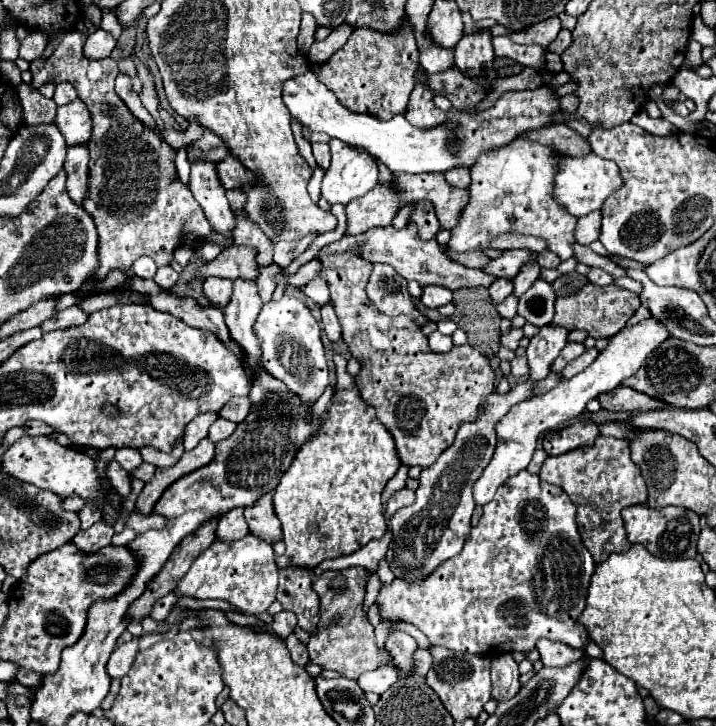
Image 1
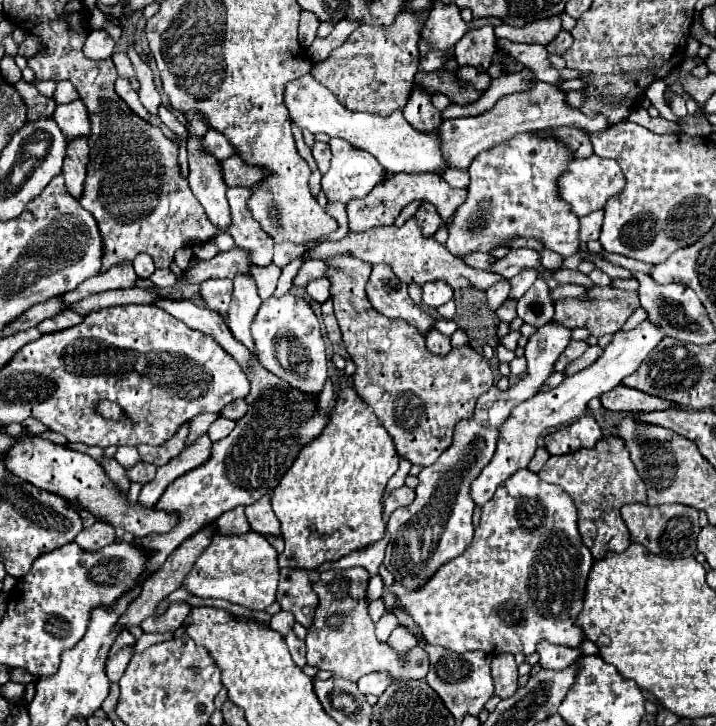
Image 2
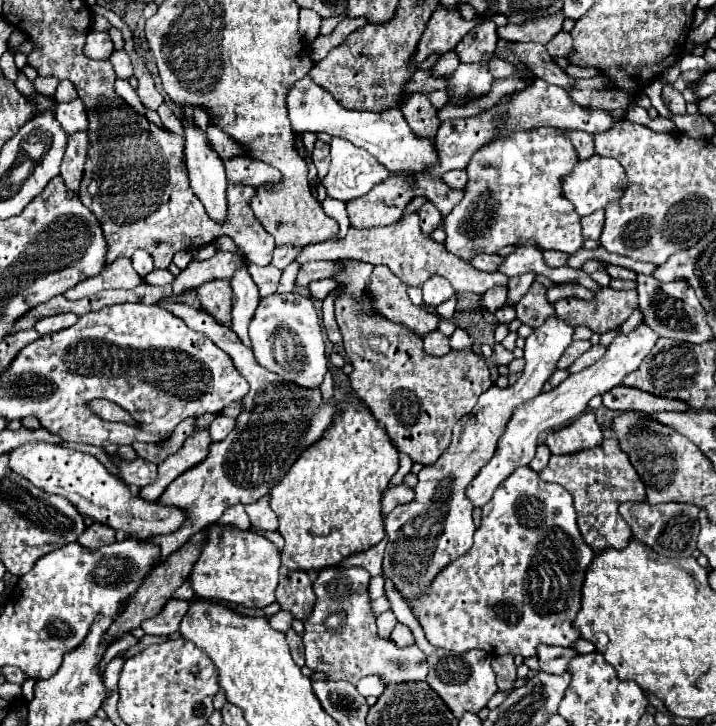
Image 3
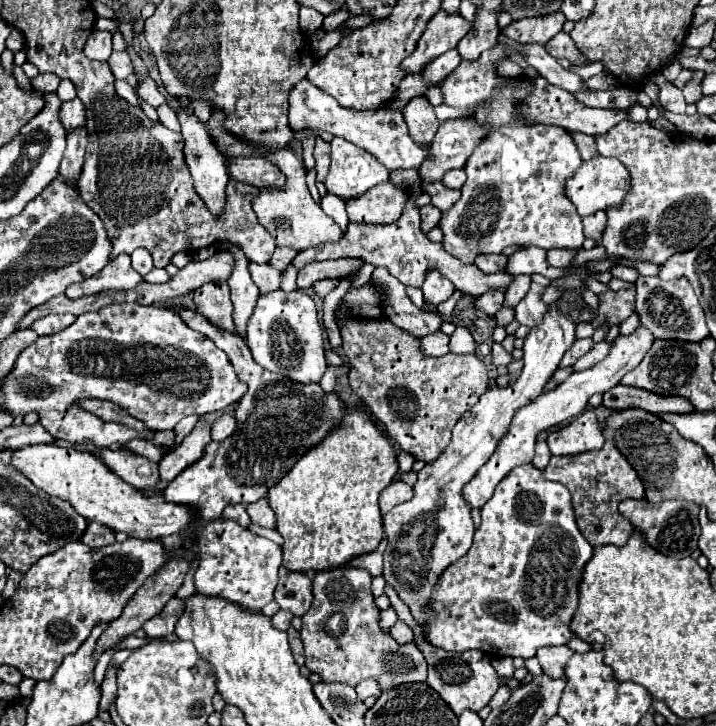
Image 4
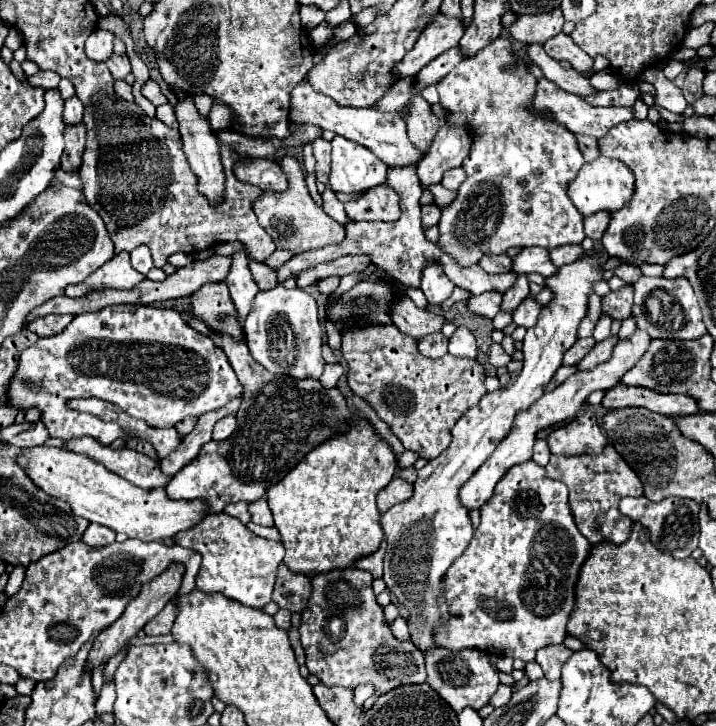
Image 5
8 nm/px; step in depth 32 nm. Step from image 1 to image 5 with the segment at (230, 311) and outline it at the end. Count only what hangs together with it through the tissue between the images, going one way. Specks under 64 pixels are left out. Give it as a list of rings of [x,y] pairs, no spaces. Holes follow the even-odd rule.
[[[236,252],[232,256],[232,266],[230,266],[230,274],[226,276],[226,286],[230,288],[232,300],[236,304],[238,310],[238,318],[240,322],[244,322],[246,314],[252,308],[252,298],[258,292],[258,284],[252,278],[252,272],[248,268],[248,260],[244,252]]]

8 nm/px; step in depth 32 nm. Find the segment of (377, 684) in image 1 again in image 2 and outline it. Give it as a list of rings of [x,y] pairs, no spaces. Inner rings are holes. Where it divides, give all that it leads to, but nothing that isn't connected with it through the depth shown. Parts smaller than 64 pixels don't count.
[[[372,672],[372,674],[366,674],[364,678],[358,680],[358,690],[362,694],[374,694],[374,696],[380,696],[388,686],[390,686],[390,678],[388,674],[382,674],[382,672]]]

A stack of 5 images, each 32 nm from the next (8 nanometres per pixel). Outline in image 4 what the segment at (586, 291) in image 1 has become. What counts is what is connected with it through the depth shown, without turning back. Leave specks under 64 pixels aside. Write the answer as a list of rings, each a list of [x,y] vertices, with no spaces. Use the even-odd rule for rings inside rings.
[[[626,288],[626,290],[618,290],[618,292],[608,290],[606,294],[600,296],[600,308],[598,308],[596,318],[590,314],[590,310],[586,306],[580,316],[580,322],[592,320],[594,326],[598,326],[600,322],[608,320],[610,324],[620,324],[632,312],[634,312],[634,288]]]

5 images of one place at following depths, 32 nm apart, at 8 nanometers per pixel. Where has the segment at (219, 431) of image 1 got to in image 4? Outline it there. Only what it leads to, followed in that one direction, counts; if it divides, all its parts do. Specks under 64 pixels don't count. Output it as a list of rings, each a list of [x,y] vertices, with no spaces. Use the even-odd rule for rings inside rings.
[[[232,414],[218,418],[212,426],[212,440],[218,440],[218,442],[226,440],[234,432],[234,428],[236,428],[236,418]]]

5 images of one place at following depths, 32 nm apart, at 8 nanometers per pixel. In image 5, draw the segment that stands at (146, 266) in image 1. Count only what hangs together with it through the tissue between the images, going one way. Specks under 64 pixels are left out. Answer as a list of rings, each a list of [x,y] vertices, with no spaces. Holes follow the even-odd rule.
[[[138,246],[130,252],[132,258],[132,266],[140,272],[140,274],[148,274],[148,270],[154,266],[152,258],[150,258],[150,250],[146,250],[146,246]]]

